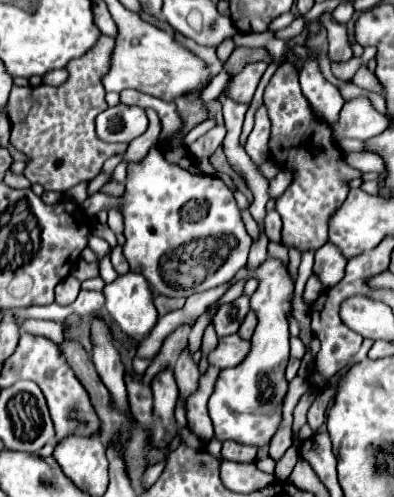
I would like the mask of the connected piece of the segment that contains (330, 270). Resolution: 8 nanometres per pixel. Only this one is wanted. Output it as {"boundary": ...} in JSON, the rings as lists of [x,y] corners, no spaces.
{"boundary":[[[326,242],[320,250],[316,250],[314,256],[314,274],[322,280],[326,288],[338,284],[344,278],[344,268],[348,260],[340,252],[340,248]]]}

